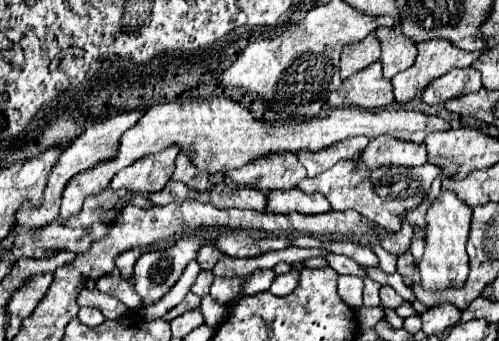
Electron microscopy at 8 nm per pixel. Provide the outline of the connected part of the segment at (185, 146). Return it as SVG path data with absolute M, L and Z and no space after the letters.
M209 97L209 99L177 99L173 103L163 103L151 107L137 125L127 129L121 135L119 141L119 153L117 157L105 159L97 163L95 167L89 167L89 171L77 173L63 191L59 219L67 221L69 217L75 217L81 211L81 205L87 197L101 193L101 189L107 189L109 181L125 167L133 165L137 159L147 157L151 153L159 153L167 149L169 145L177 145L181 151L193 149L191 161L199 171L205 171L209 175L217 171L227 169L239 169L241 165L249 165L257 161L257 157L267 157L269 153L299 153L299 151L319 151L325 149L337 141L345 141L349 137L365 135L369 139L375 139L379 135L389 135L403 141L423 143L423 139L433 131L449 131L453 129L451 123L443 121L435 115L425 115L419 111L405 111L405 109L379 109L375 113L365 109L331 109L325 117L315 117L309 123L301 125L265 125L253 119L249 109L239 105L233 99L227 97Z

